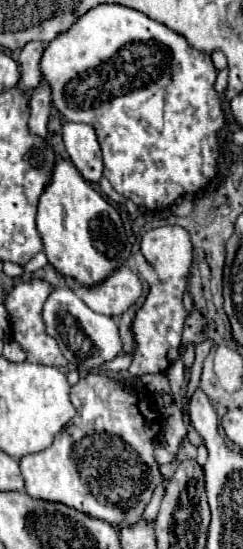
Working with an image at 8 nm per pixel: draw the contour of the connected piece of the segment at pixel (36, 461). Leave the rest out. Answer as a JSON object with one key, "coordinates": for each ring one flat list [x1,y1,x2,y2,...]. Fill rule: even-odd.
{"coordinates":[[87,374,75,386,71,386,71,404,75,406,75,416,69,424,53,438,53,444,41,452,25,454,19,460,19,468,25,480,25,492,33,498,45,498,49,502,65,502,75,510,85,510,95,518,115,524,133,524,141,520,147,502,155,486,161,482,159,464,153,458,153,442,161,434,161,412,153,406,149,408,147,396,125,390,113,378,103,374],[145,416,157,416,157,430]]}

